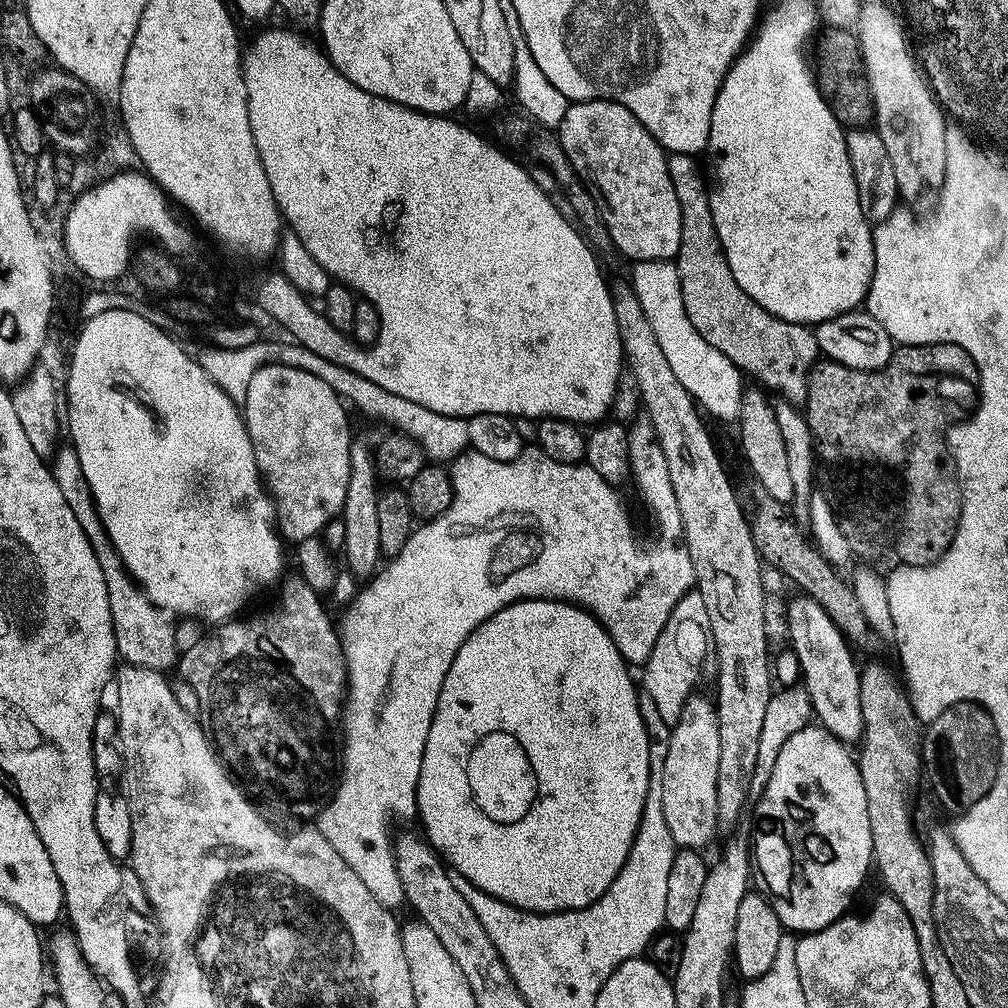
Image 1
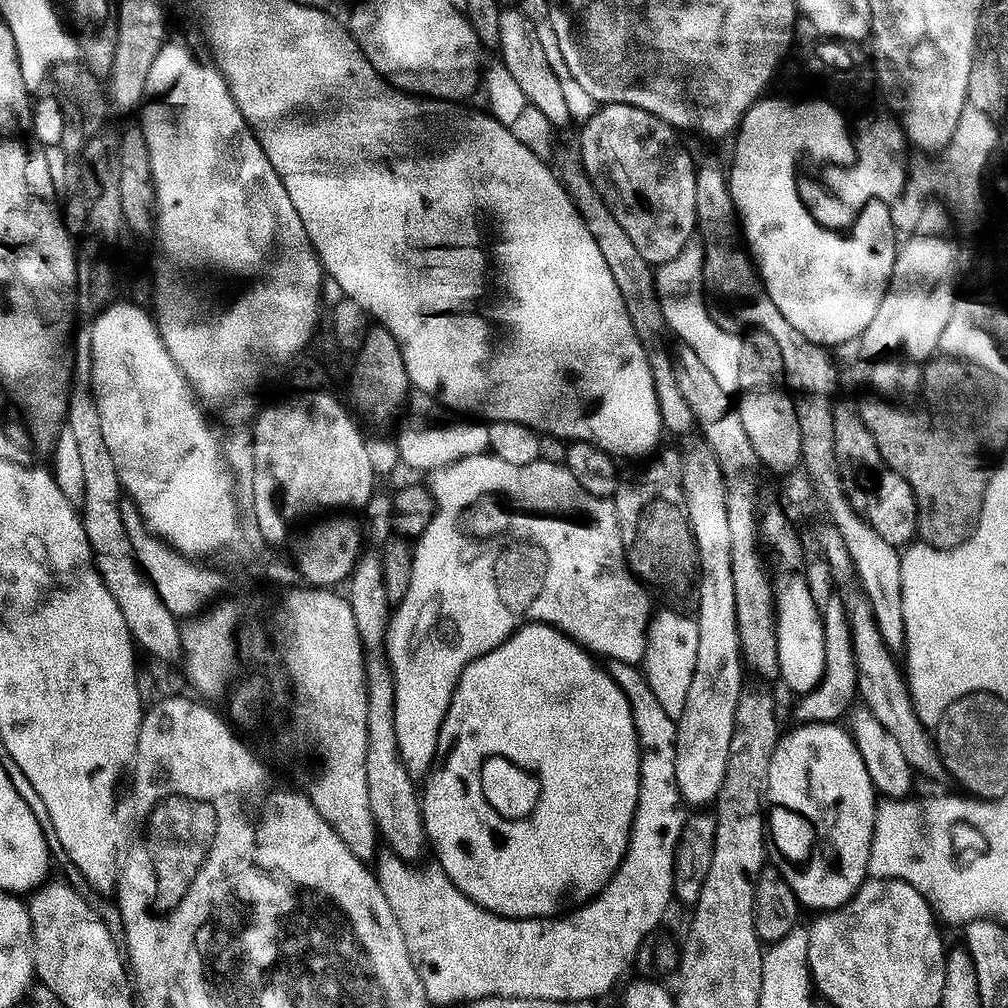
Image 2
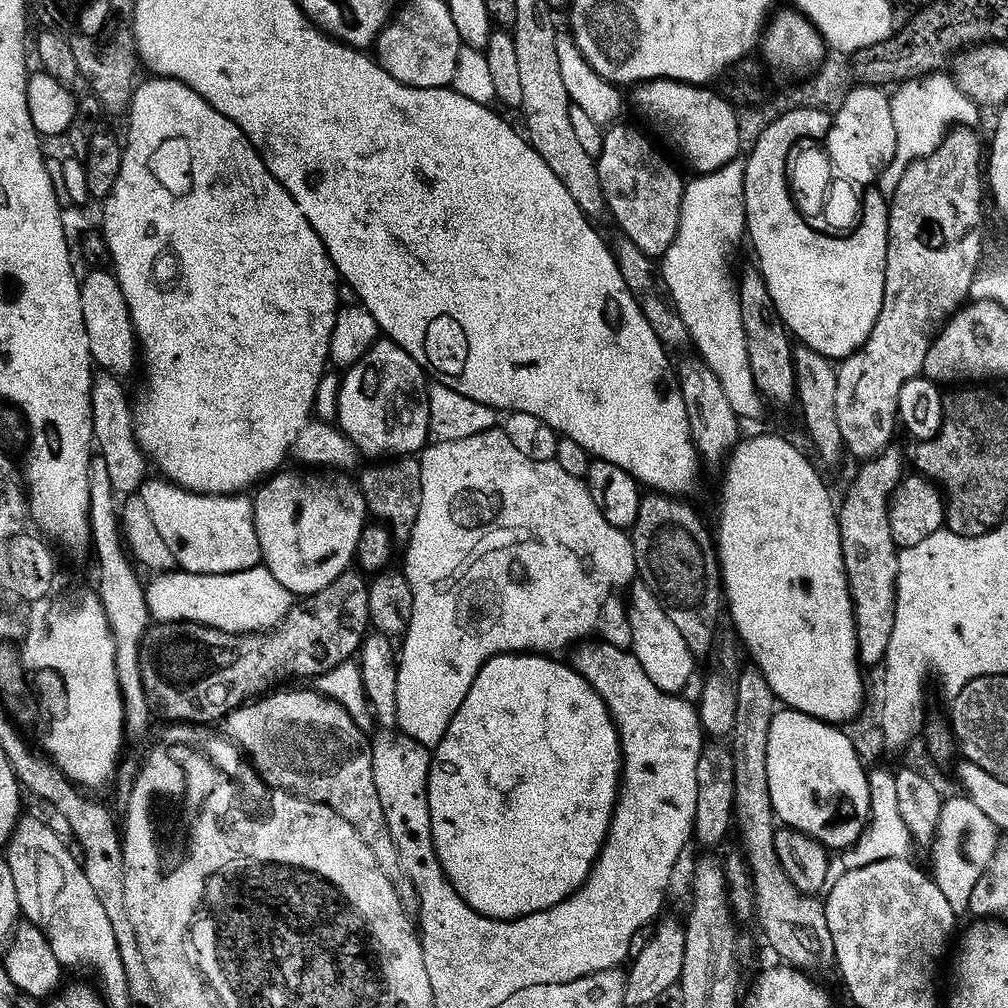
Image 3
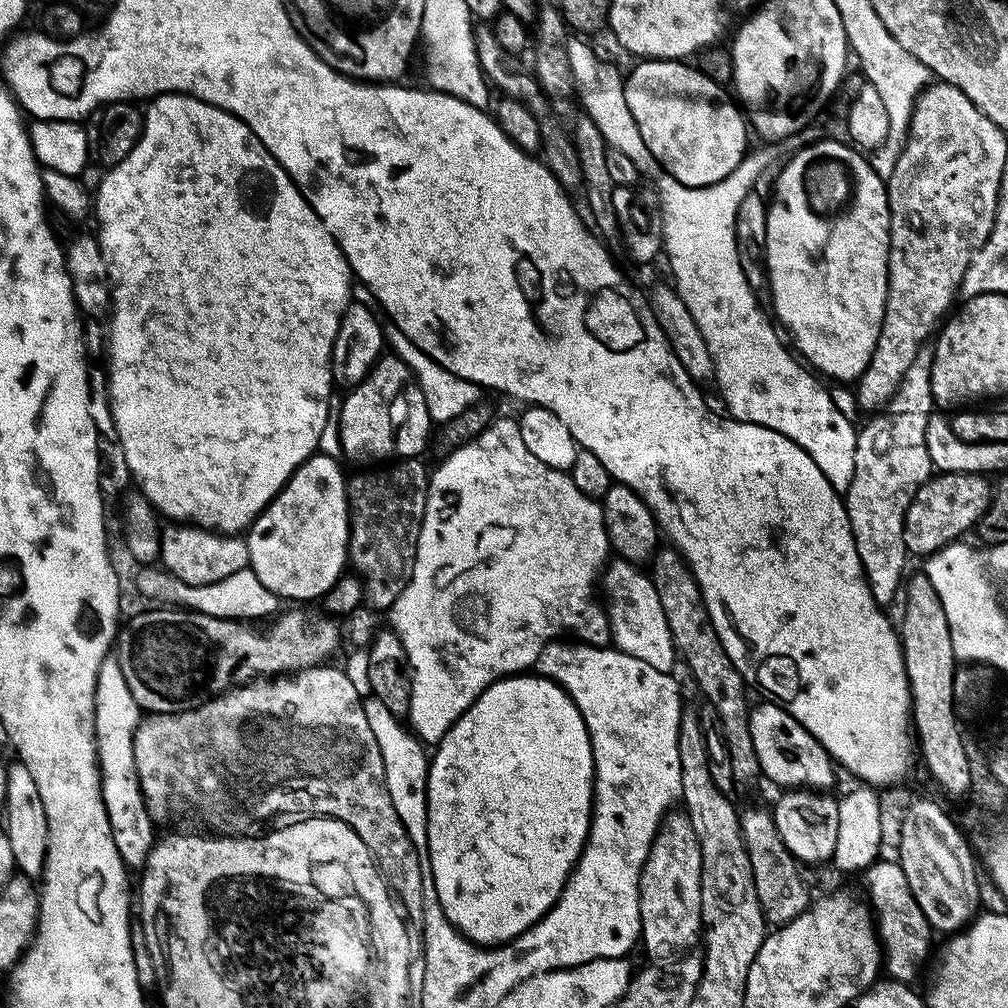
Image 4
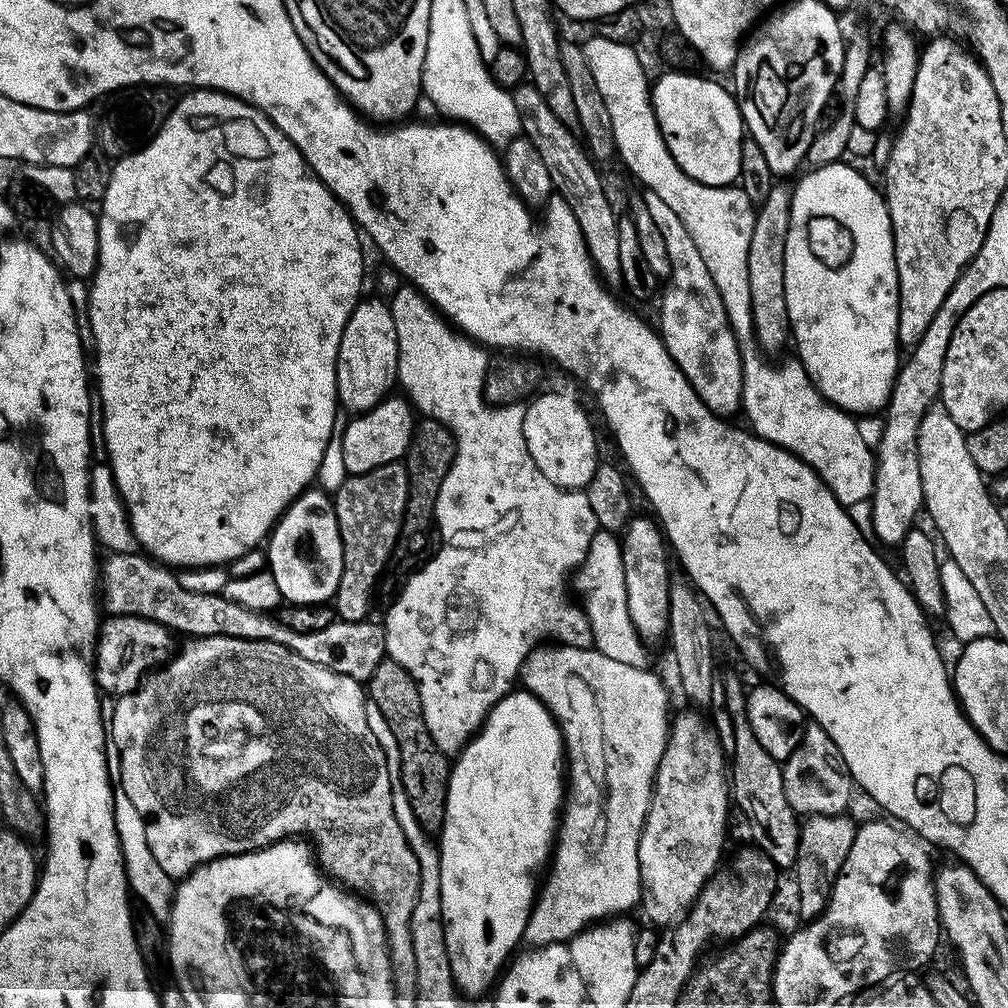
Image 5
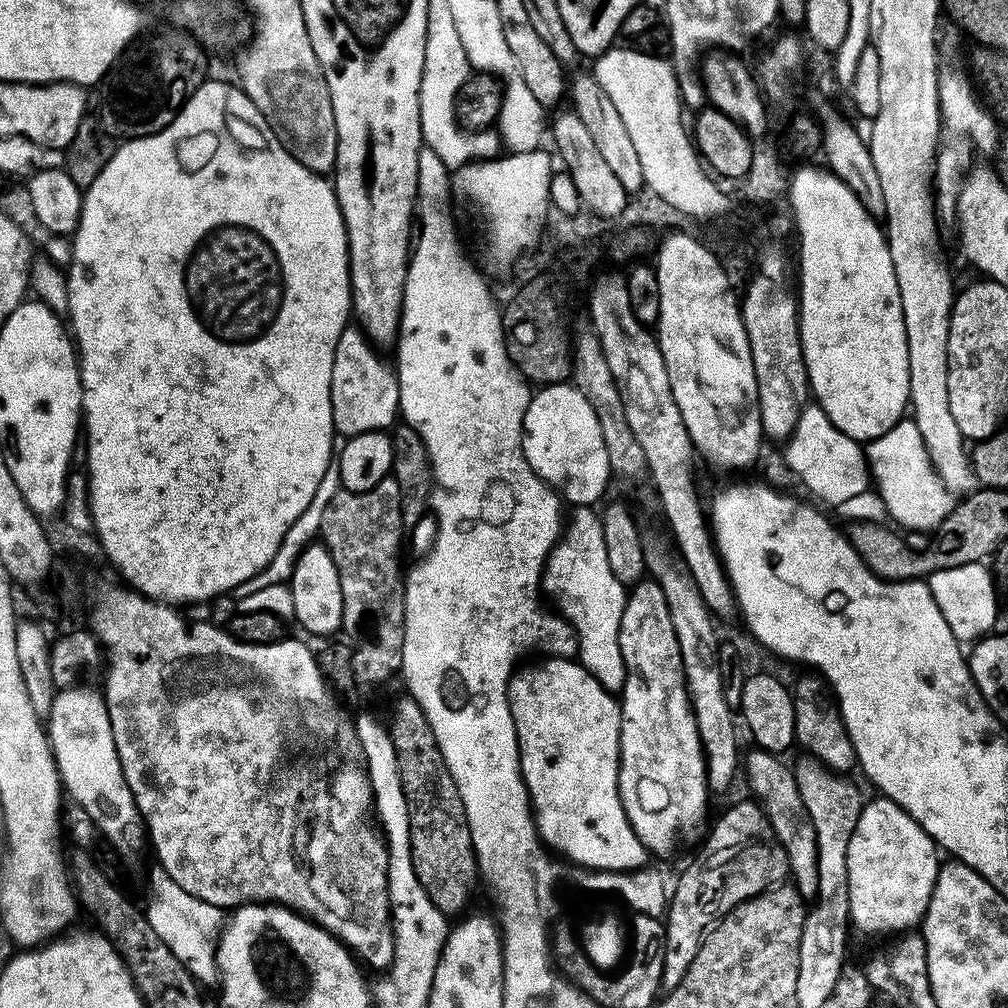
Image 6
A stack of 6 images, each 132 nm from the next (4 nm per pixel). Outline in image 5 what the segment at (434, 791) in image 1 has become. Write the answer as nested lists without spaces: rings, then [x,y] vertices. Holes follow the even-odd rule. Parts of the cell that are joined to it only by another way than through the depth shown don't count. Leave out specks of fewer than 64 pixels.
[[[513,690],[503,696],[451,765],[444,822],[438,829],[440,923],[444,925],[452,981],[465,997],[483,997],[517,951],[516,943],[524,939],[528,917],[538,899],[538,881],[554,852],[554,833],[566,800],[565,776],[566,749],[558,721],[539,697],[527,690]]]

